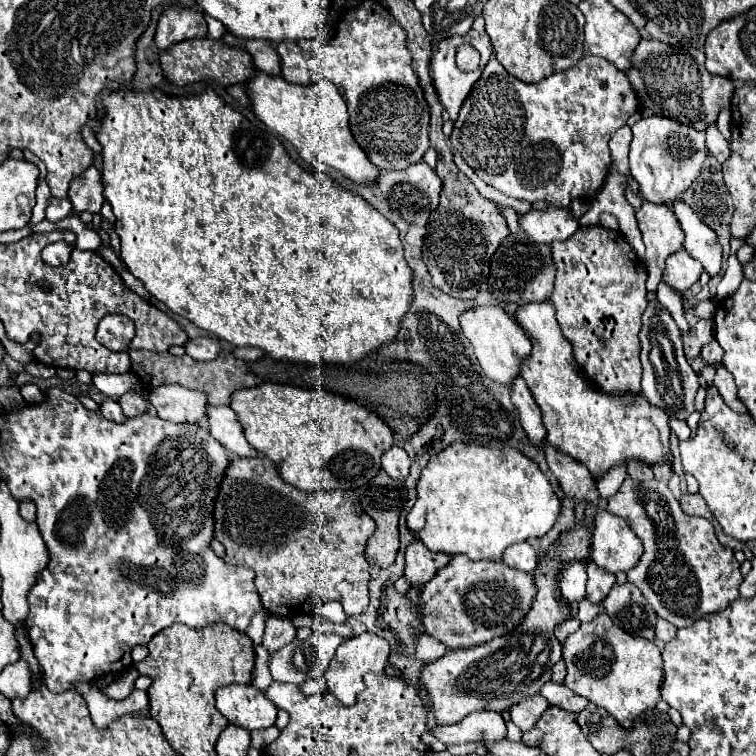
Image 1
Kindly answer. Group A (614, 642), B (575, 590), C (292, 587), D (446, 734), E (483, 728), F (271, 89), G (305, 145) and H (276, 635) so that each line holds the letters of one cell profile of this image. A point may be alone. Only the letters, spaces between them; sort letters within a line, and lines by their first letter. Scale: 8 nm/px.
A
B
C
D E
F G
H

